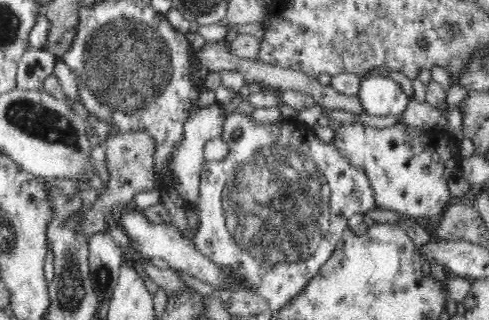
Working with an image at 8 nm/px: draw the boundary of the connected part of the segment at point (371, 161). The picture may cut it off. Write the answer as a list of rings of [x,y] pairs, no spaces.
[[[349,122],[340,124],[334,131],[334,138],[330,143],[339,149],[339,153],[351,157],[351,166],[366,171],[367,178],[371,179],[374,200],[378,208],[397,211],[408,219],[430,218],[442,215],[445,207],[455,200],[447,189],[447,182],[460,177],[462,161],[451,153],[452,148],[448,146],[443,131],[427,131],[416,126],[410,127],[405,123],[376,129],[363,122]]]

